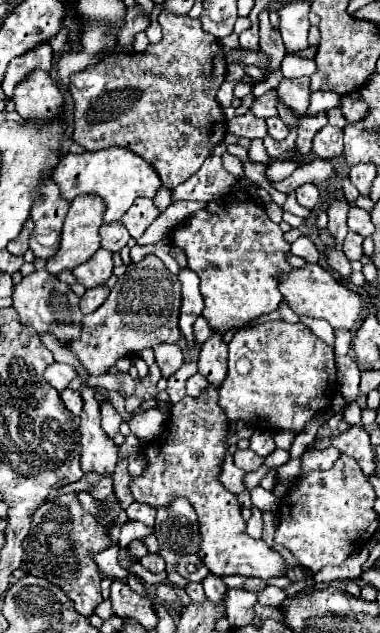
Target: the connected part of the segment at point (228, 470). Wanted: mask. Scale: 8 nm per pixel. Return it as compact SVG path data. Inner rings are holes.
M227 453L227 457L225 457L225 463L223 463L223 467L221 467L221 477L219 477L219 479L221 479L221 481L225 483L225 487L227 487L229 491L233 491L235 495L247 491L247 487L245 487L245 483L243 483L245 471L241 471L241 469L233 463L233 455L231 455L231 453Z

